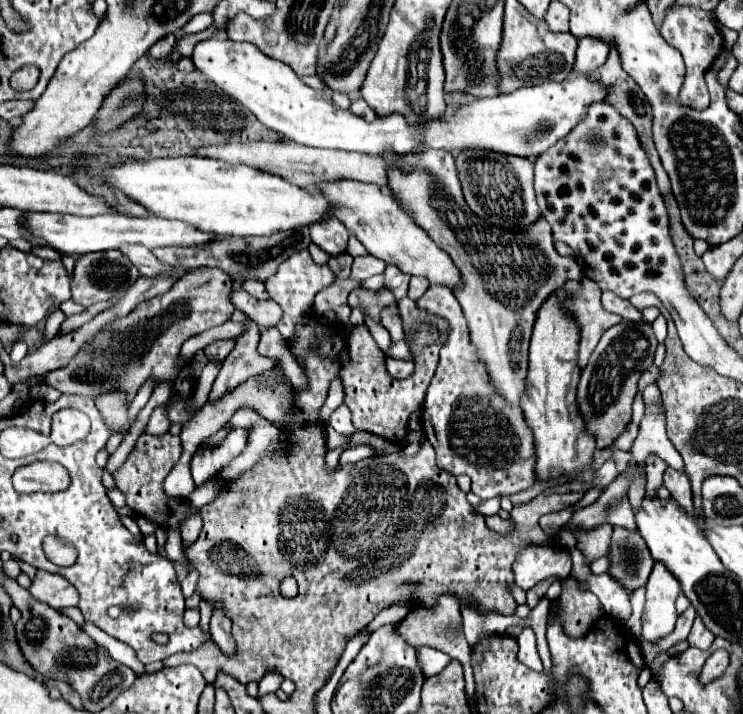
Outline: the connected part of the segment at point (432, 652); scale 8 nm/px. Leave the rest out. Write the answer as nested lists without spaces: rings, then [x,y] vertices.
[[[419,647],[419,663],[425,677],[435,677],[451,663],[451,657],[431,647]]]

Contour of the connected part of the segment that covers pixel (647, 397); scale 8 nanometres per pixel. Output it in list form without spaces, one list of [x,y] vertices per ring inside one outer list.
[[[655,383],[648,385],[642,395],[646,405],[649,403],[658,403],[661,405],[662,403],[660,391]]]

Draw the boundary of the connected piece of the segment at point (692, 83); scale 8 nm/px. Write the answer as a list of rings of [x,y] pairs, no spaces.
[[[671,3],[659,31],[669,45],[673,45],[675,49],[681,51],[685,67],[687,67],[685,83],[683,83],[683,89],[679,93],[681,103],[691,107],[691,109],[707,109],[709,93],[707,93],[707,85],[705,85],[705,73],[711,69],[713,61],[723,51],[723,37],[721,37],[719,29],[715,27],[715,21],[711,19],[711,15],[707,15],[707,11],[703,11],[699,7]]]

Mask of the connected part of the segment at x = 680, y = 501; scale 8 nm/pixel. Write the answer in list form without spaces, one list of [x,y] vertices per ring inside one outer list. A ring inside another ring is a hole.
[[[667,469],[663,475],[663,485],[669,489],[669,493],[677,501],[677,505],[681,509],[685,509],[685,513],[691,515],[693,513],[693,497],[691,497],[689,477],[685,475],[685,471]]]

